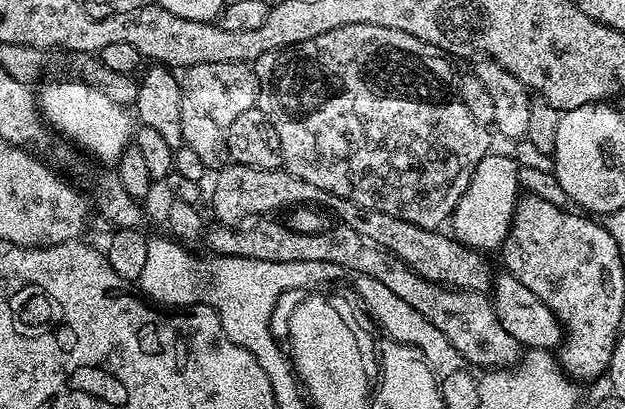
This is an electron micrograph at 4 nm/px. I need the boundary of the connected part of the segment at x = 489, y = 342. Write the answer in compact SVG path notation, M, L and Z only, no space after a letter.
M271 221L260 222L263 223L260 227L251 227L255 225L238 227L215 225L212 231L210 228L206 232L205 243L208 243L215 250L214 254L219 257L232 255L257 261L321 261L337 265L347 273L368 275L373 277L373 281L381 281L381 285L388 287L389 293L397 293L397 297L401 297L401 301L413 305L413 309L417 309L417 313L421 313L421 317L425 317L425 321L433 321L433 325L437 325L437 329L441 329L441 333L445 333L445 337L453 345L453 349L457 349L457 353L464 360L468 359L473 366L483 367L482 369L507 369L520 358L519 342L513 337L509 337L509 333L505 333L501 321L497 321L495 304L486 294L478 291L457 291L454 287L443 287L440 283L429 281L418 275L413 269L409 269L409 265L405 265L405 261L401 261L401 257L389 253L384 247L371 243L352 227L334 225L335 227L329 228L328 231L315 231L312 235L306 235L305 232L294 231L293 228L286 227L283 223L267 222Z

